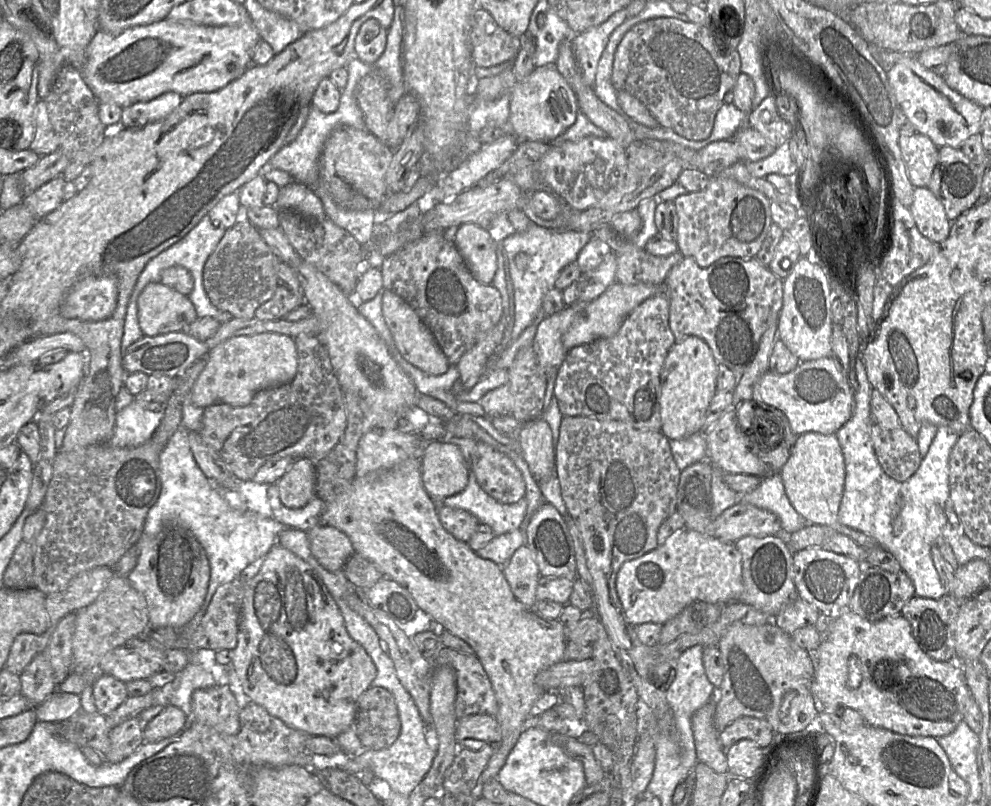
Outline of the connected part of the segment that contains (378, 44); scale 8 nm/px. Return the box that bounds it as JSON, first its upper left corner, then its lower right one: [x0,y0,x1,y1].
[355,19,387,63]

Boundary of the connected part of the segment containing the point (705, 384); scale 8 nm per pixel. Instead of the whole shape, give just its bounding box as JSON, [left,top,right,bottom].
[660,336,718,440]

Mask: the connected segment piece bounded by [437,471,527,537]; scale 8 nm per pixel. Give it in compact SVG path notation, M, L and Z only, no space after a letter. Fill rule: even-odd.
M471 471L465 489L444 498L437 505L470 512L481 524L488 525L497 537L521 527L527 509L527 500L524 496L514 504L496 501L482 490Z

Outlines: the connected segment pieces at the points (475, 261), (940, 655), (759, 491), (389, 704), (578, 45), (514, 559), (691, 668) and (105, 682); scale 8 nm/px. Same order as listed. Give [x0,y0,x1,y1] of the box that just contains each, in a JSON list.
[[454,223,498,285],[901,594,959,662],[738,473,808,535],[354,686,401,749],[571,9,628,89],[502,545,541,607],[666,645,719,737],[92,673,128,717]]

